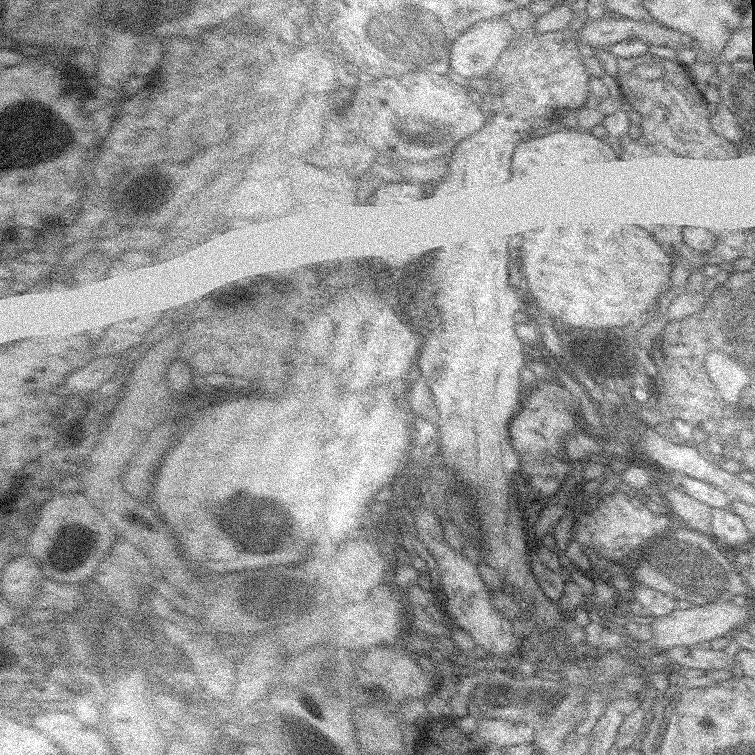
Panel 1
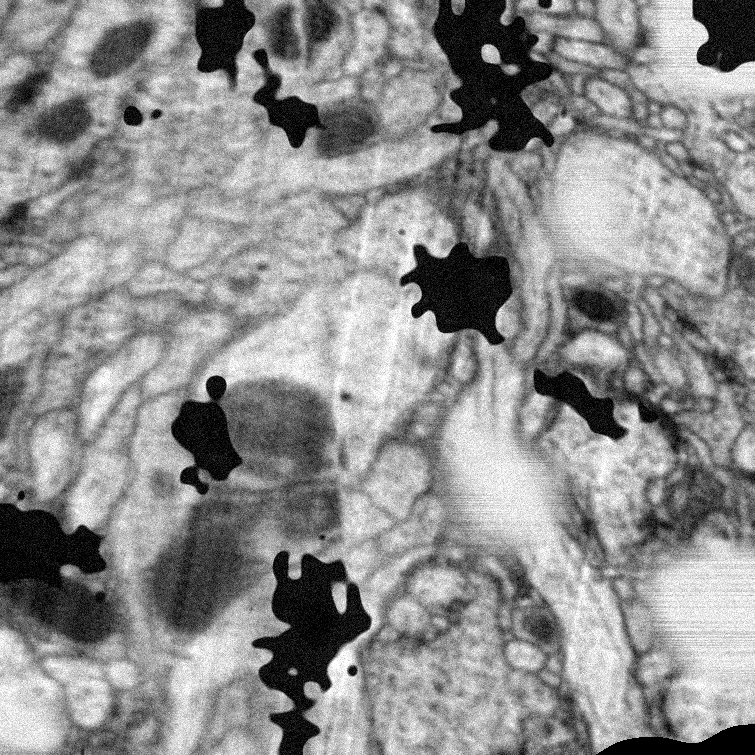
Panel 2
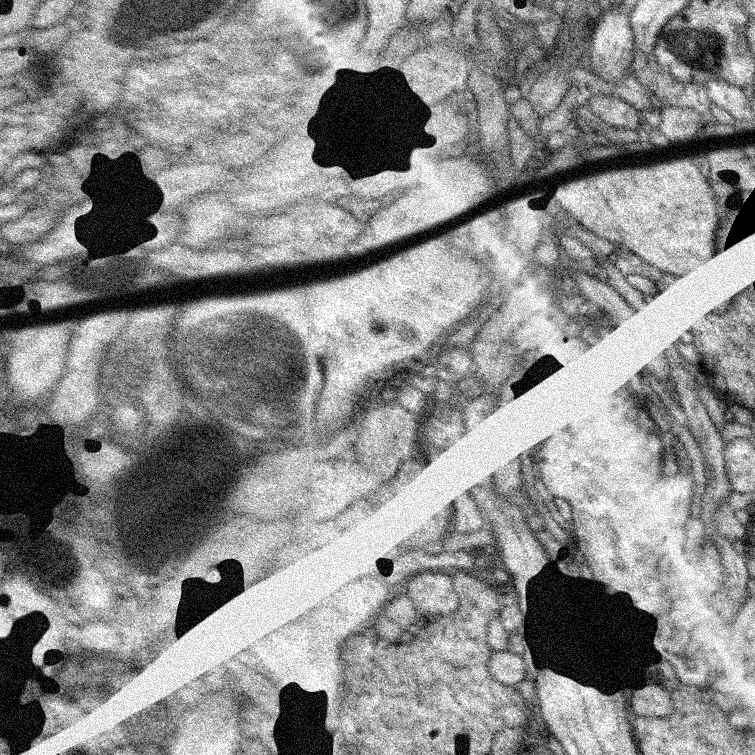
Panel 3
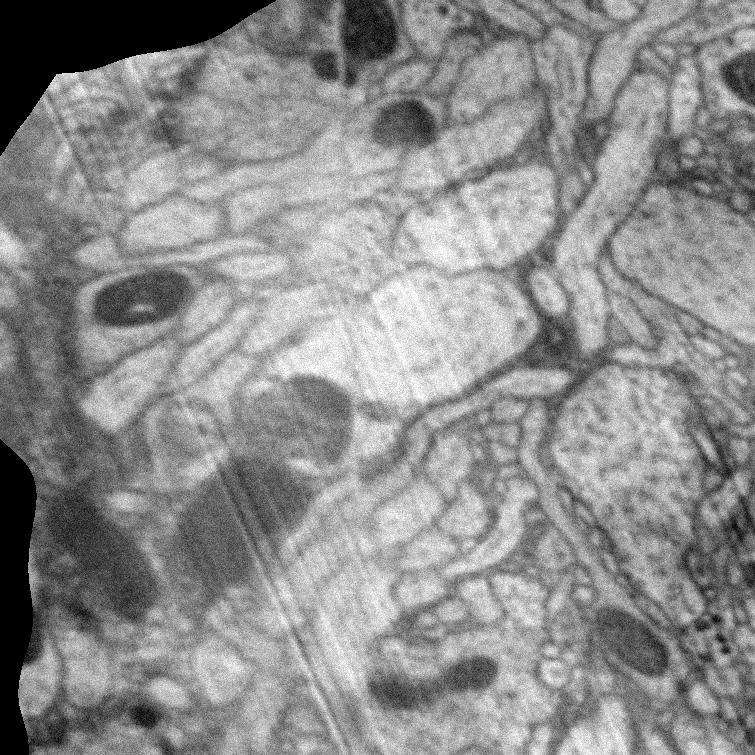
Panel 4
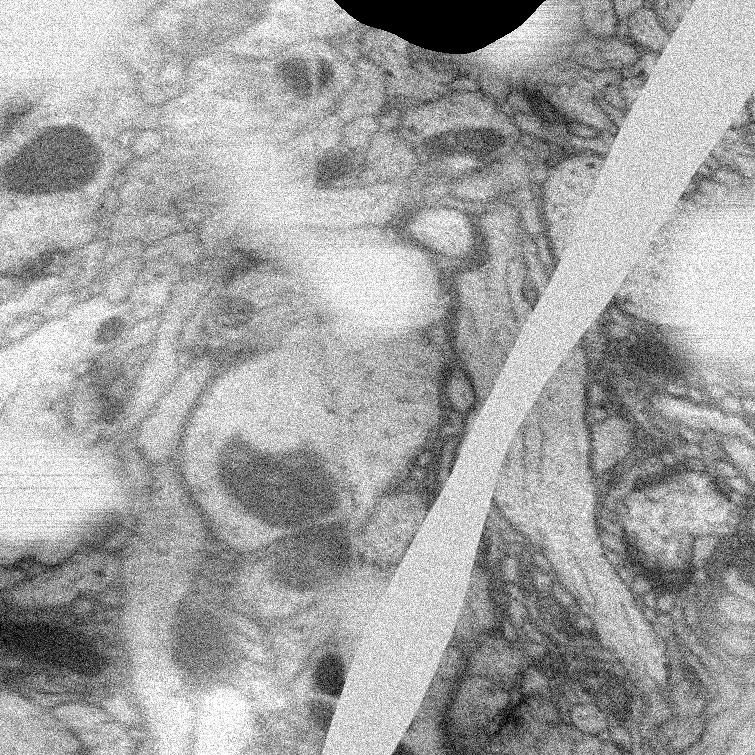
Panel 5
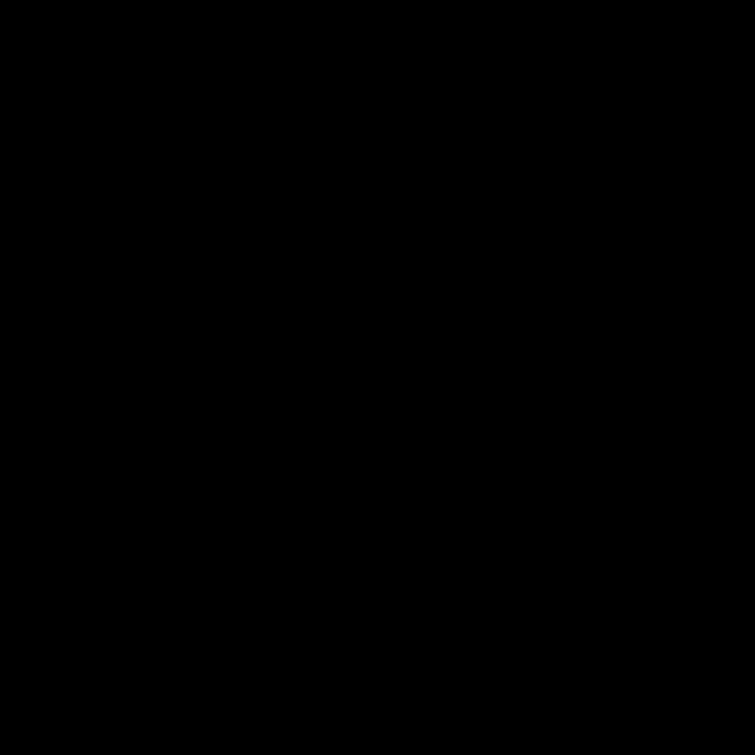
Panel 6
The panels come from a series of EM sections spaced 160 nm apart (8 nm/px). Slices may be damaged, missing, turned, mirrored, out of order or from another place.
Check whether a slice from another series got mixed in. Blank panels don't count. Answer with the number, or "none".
none

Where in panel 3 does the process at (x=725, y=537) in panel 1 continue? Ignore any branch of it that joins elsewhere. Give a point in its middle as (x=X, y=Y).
(x=746, y=468)

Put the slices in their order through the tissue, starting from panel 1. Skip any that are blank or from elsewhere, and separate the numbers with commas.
1, 5, 2, 3, 4

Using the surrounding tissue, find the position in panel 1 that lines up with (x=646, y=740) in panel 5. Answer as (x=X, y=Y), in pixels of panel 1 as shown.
(x=579, y=744)

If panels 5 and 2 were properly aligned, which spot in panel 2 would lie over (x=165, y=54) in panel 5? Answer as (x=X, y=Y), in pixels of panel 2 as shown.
(x=164, y=16)

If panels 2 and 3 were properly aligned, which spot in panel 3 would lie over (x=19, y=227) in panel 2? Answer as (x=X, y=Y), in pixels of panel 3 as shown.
(x=15, y=193)

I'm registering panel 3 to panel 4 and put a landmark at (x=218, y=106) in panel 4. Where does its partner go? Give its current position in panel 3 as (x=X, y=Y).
(x=197, y=92)

